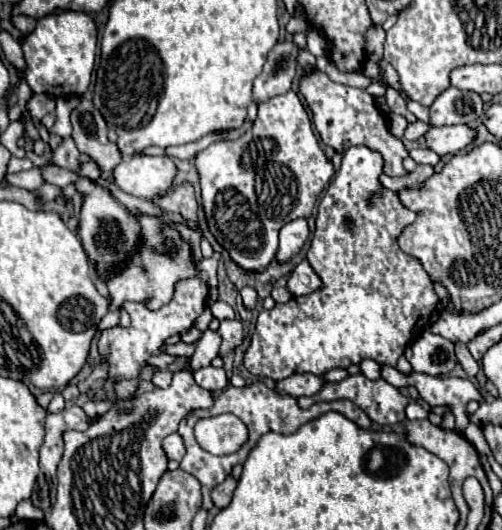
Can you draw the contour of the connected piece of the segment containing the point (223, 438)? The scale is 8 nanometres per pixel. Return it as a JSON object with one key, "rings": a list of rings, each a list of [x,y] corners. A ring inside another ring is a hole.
{"rings":[[[216,415],[200,419],[194,427],[196,441],[212,455],[236,453],[248,441],[248,427],[236,415]]]}

